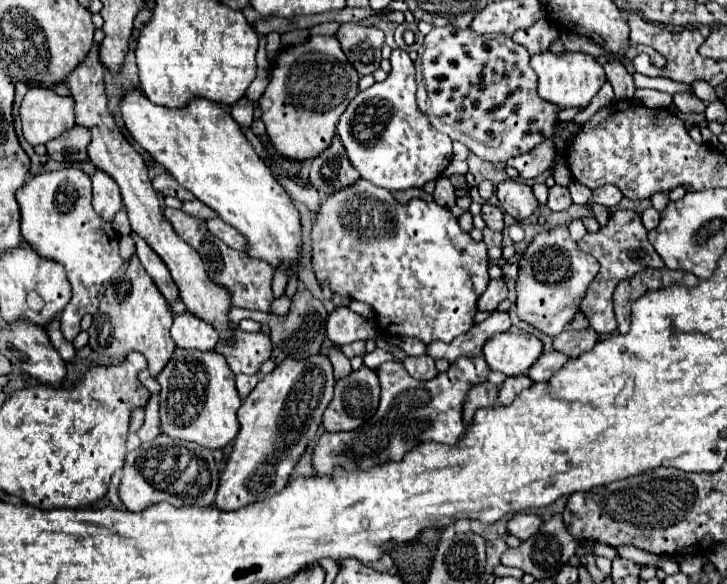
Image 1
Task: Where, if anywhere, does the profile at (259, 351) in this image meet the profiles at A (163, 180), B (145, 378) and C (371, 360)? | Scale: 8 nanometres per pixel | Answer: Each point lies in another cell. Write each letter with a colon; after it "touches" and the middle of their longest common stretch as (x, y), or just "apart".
A: apart
B: apart
C: apart

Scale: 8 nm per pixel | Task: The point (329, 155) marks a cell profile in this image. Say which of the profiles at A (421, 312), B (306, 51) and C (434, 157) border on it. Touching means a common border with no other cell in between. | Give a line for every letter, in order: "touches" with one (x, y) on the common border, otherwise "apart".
A: touches (341, 189)
B: touches (326, 148)
C: touches (348, 156)

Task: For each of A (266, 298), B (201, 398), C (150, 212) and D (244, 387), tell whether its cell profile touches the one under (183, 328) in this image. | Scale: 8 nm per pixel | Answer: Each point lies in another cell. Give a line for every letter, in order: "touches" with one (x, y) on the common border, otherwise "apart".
A: apart
B: touches (194, 348)
C: touches (207, 322)
D: apart

